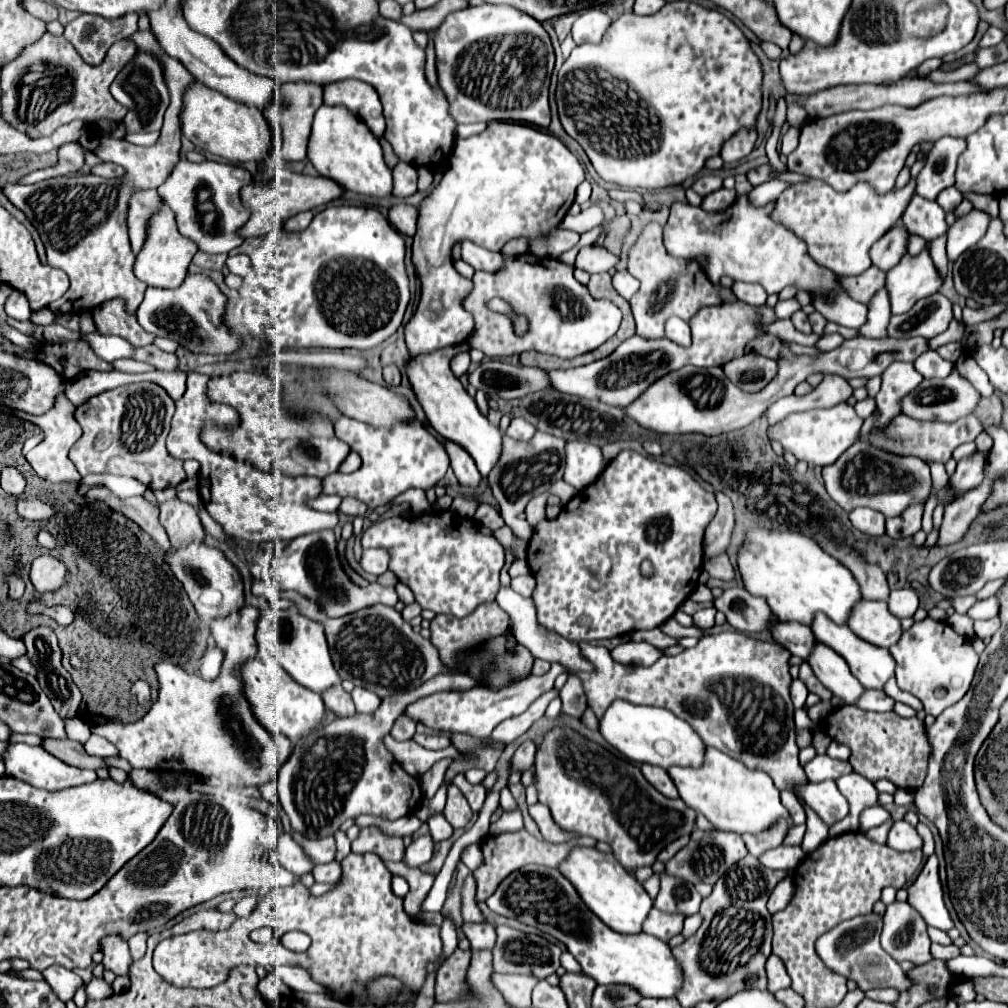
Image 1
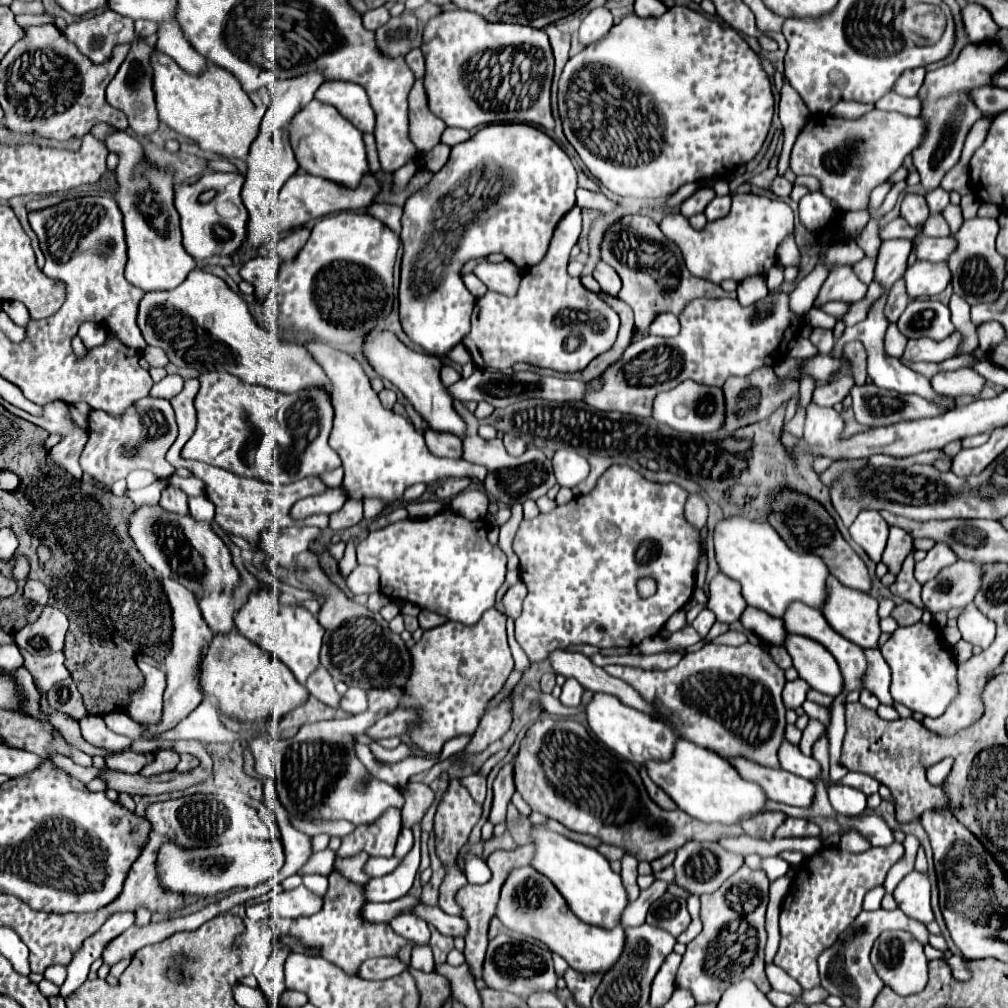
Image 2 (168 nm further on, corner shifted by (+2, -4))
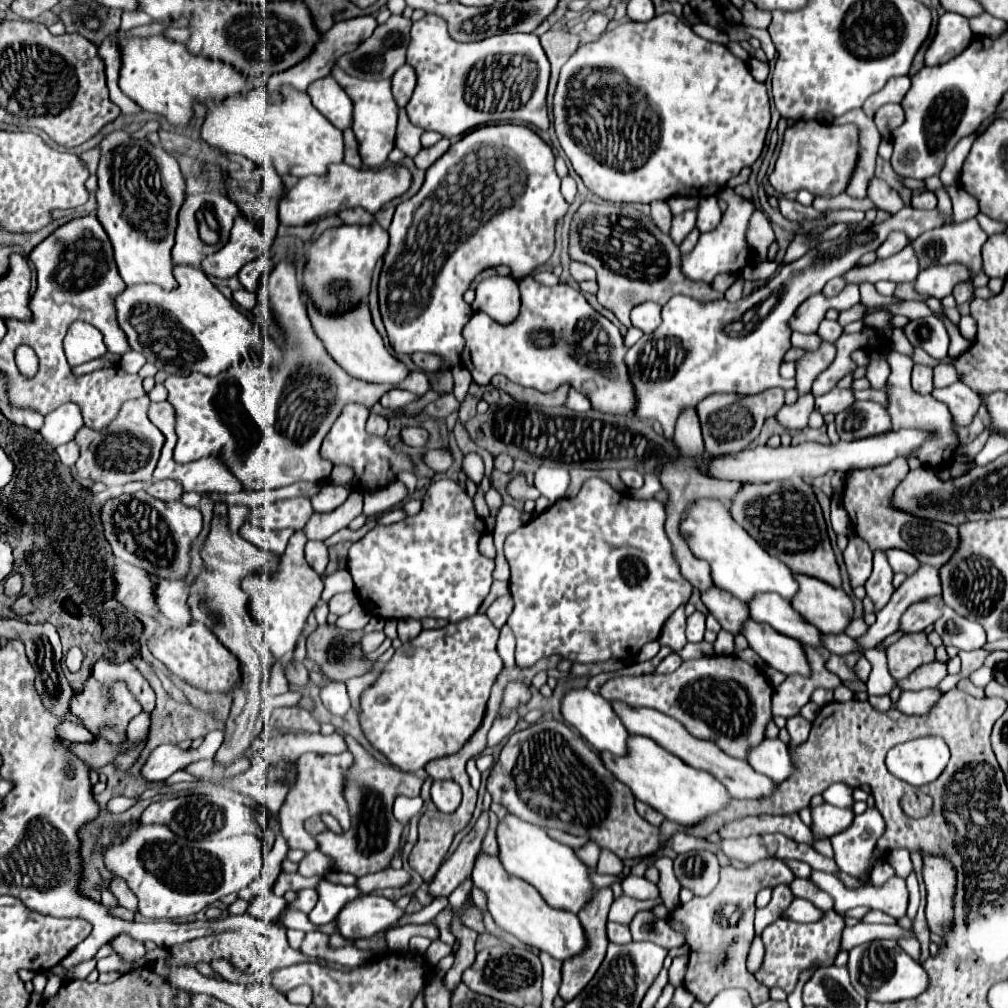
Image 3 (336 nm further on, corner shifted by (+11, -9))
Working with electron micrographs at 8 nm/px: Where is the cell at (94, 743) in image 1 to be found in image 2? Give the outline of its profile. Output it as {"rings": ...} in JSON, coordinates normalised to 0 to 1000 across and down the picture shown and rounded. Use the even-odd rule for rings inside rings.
{"rings":[[[120,746],[114,750],[104,752],[106,754],[106,762],[110,764],[120,764],[120,766],[128,766],[128,768],[136,768],[140,766],[146,758],[150,758],[154,754],[154,748],[132,748],[132,746]]]}

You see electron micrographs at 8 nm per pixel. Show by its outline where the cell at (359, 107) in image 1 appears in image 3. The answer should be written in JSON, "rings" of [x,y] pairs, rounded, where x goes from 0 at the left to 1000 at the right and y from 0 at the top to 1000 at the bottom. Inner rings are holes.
{"rings":[[[321,76],[313,82],[310,82],[310,86],[306,86],[306,94],[310,98],[310,104],[337,130],[347,128],[349,124],[349,100],[343,94],[343,90],[339,90],[339,86],[329,78],[329,76]]]}

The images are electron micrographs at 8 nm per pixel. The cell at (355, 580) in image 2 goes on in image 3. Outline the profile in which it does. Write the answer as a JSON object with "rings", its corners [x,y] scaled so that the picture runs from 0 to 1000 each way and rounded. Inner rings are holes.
{"rings":[[[343,586],[343,588],[331,590],[331,592],[325,596],[325,602],[327,602],[327,608],[341,610],[341,608],[345,608],[353,598],[355,598],[353,586]]]}

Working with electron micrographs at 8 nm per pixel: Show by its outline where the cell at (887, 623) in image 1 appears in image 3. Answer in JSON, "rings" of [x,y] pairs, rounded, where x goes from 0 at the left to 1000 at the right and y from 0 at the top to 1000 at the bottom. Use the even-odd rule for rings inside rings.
{"rings":[[[790,570],[790,574],[794,586],[786,594],[786,602],[819,630],[837,628],[847,612],[847,598],[837,584],[827,584],[825,580],[802,570]]]}

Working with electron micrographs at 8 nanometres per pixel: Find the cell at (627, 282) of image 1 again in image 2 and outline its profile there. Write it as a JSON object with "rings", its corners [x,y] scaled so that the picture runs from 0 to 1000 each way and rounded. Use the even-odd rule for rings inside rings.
{"rings":[[[594,260],[592,266],[588,268],[588,276],[594,280],[596,288],[606,292],[606,294],[612,294],[612,290],[616,288],[616,276],[614,272],[600,260]]]}

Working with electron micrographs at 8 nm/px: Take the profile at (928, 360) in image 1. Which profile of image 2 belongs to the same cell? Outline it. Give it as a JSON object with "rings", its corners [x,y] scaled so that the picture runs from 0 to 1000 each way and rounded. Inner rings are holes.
{"rings":[[[951,365],[947,369],[932,369],[924,375],[924,383],[930,391],[951,395],[951,393],[971,393],[977,375],[963,365]]]}

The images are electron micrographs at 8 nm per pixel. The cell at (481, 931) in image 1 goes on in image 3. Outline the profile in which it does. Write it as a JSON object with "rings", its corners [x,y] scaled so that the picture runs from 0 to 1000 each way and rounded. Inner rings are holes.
{"rings":[[[361,888],[341,904],[337,904],[335,920],[341,930],[369,930],[385,920],[391,920],[397,916],[397,912],[403,908],[403,902],[395,900],[389,892],[383,892],[379,888]]]}

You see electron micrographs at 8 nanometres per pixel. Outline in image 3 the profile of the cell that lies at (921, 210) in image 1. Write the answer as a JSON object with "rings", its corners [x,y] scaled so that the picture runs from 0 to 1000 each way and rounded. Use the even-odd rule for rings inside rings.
{"rings":[[[869,176],[863,180],[861,195],[871,207],[875,207],[879,211],[889,211],[889,209],[893,209],[897,205],[897,199],[891,193],[891,189],[887,189],[875,178],[869,178]]]}

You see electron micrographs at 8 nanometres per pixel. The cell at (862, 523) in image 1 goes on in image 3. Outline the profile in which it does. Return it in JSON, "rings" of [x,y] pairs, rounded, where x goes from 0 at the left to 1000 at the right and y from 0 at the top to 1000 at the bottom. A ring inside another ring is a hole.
{"rings":[[[843,527],[841,543],[837,545],[837,557],[843,570],[843,580],[857,580],[865,568],[865,547],[857,535],[853,535],[847,527]]]}

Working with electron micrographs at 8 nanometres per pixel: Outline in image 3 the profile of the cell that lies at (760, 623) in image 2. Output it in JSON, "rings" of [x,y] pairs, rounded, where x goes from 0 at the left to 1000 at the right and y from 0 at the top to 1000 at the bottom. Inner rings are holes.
{"rings":[[[706,582],[704,586],[696,588],[696,596],[702,602],[702,606],[712,614],[716,624],[724,626],[726,630],[736,628],[738,618],[744,614],[742,600],[728,594],[724,588],[718,588],[712,582]]]}

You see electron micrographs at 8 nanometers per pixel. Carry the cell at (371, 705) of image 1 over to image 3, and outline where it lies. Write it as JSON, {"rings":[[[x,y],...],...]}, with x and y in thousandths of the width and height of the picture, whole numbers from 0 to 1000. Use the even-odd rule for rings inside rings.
{"rings":[[[331,676],[325,678],[317,686],[317,691],[319,691],[321,701],[335,711],[341,711],[347,703],[347,693],[345,693],[345,686],[343,686],[341,678],[331,678]]]}

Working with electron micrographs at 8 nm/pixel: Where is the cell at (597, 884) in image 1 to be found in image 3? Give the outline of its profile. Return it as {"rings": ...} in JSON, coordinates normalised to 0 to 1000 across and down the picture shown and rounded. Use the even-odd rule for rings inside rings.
{"rings":[[[502,809],[502,813],[498,813],[494,818],[494,838],[496,838],[494,850],[500,862],[506,868],[516,870],[526,878],[530,878],[546,900],[575,906],[583,898],[583,894],[587,894],[587,888],[593,884],[585,872],[589,862],[585,862],[579,854],[575,854],[563,838],[544,830],[540,822],[534,818],[518,814],[510,809]]]}

